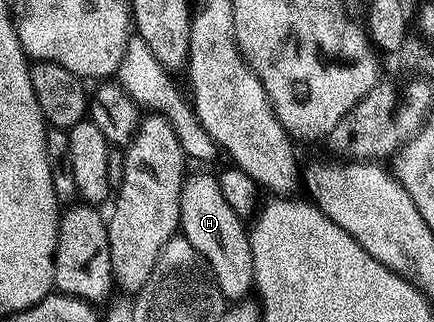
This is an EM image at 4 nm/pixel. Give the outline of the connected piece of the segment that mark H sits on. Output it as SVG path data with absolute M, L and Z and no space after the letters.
M200 169L197 175L189 174L184 180L180 194L178 231L186 241L190 241L190 245L194 245L194 249L198 249L198 253L203 257L212 273L212 280L218 285L220 294L224 296L225 300L239 301L245 298L254 287L254 257L248 240L249 228L242 216L234 213L234 209L230 209L230 205L226 205L226 200L222 198L222 189L218 189L216 175L212 173L207 175L204 171L207 170Z

